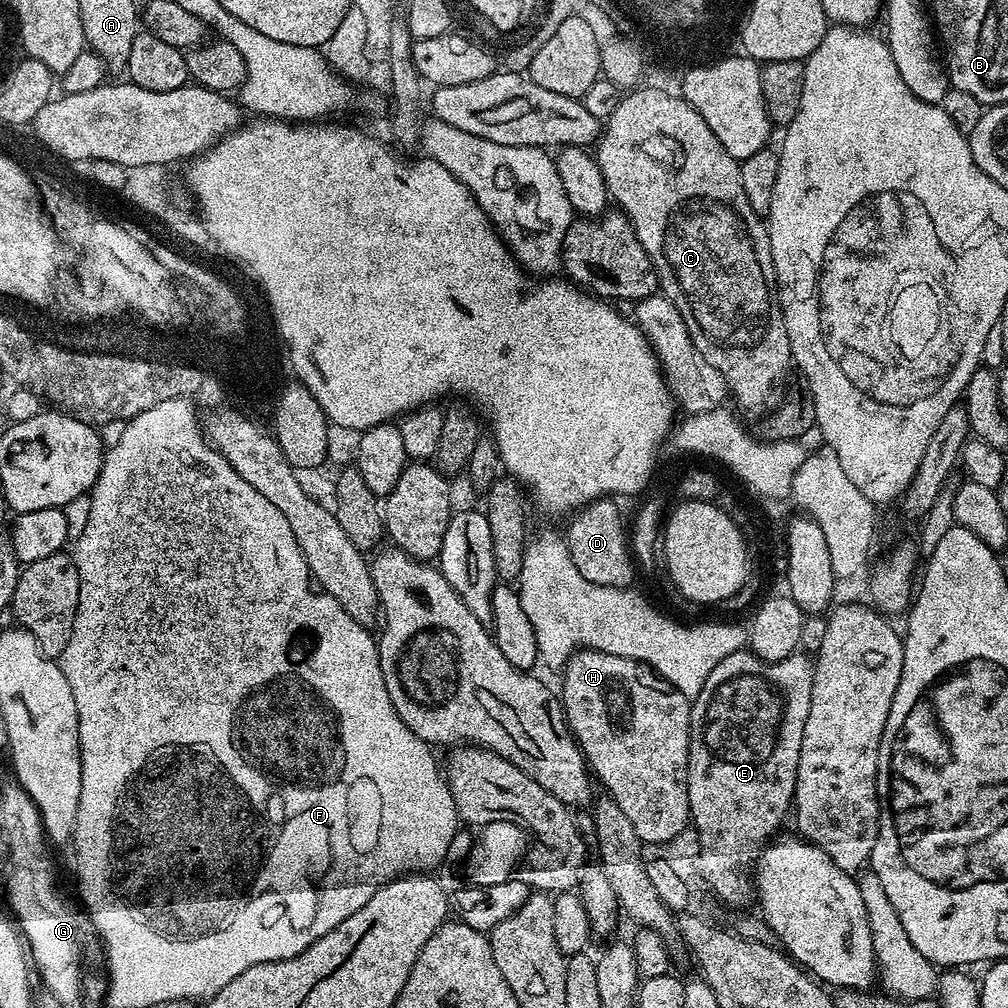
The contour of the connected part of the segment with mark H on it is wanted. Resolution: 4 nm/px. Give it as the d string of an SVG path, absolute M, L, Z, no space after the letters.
M581 648L573 652L572 657L562 669L562 675L564 675L564 689L559 689L558 696L562 701L564 719L568 731L572 733L576 743L579 744L580 751L584 753L591 775L598 781L599 787L601 784L605 788L603 791L618 804L619 809L626 814L627 818L630 818L635 833L645 845L664 843L664 845L667 845L669 842L675 841L681 835L679 832L684 827L687 829L690 824L690 813L688 811L688 743L690 742L690 726L692 725L692 705L689 697L683 696L670 681L663 680L647 664L641 664L639 660L631 660L618 654L599 652L596 648Z

